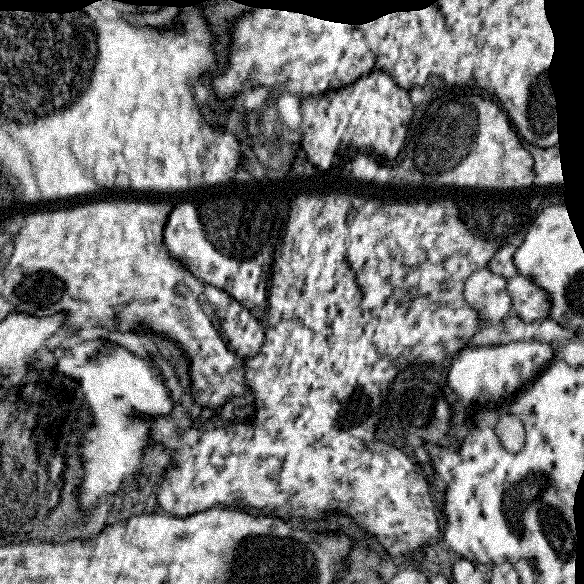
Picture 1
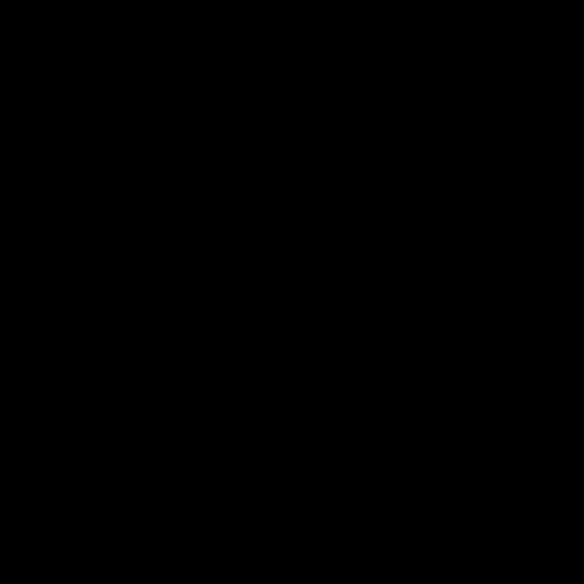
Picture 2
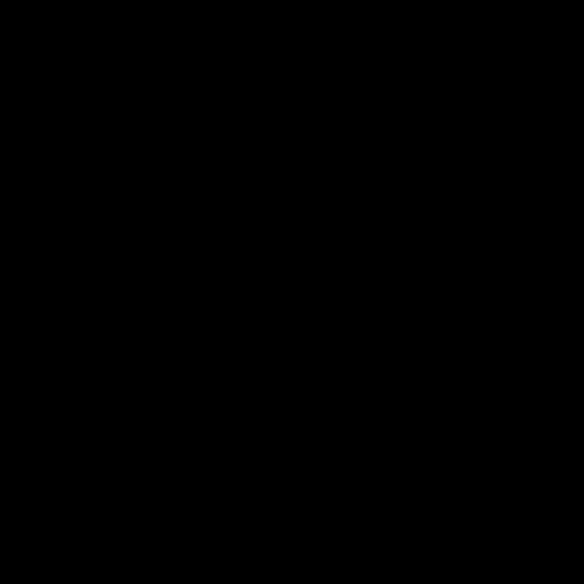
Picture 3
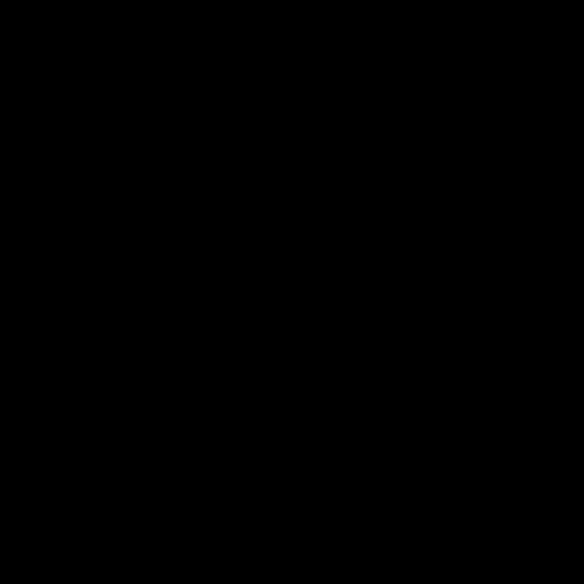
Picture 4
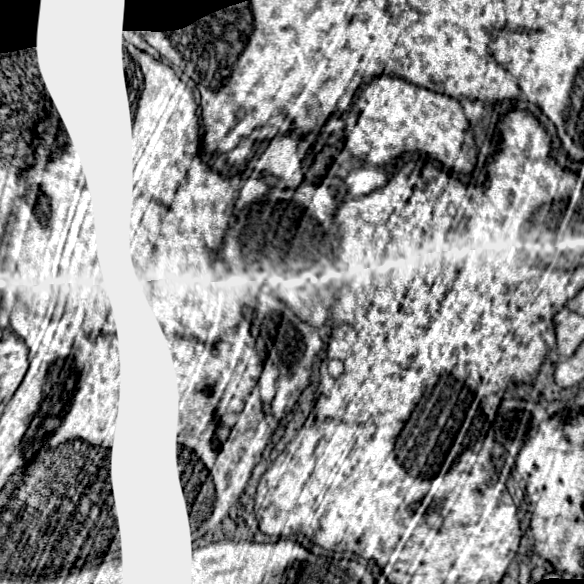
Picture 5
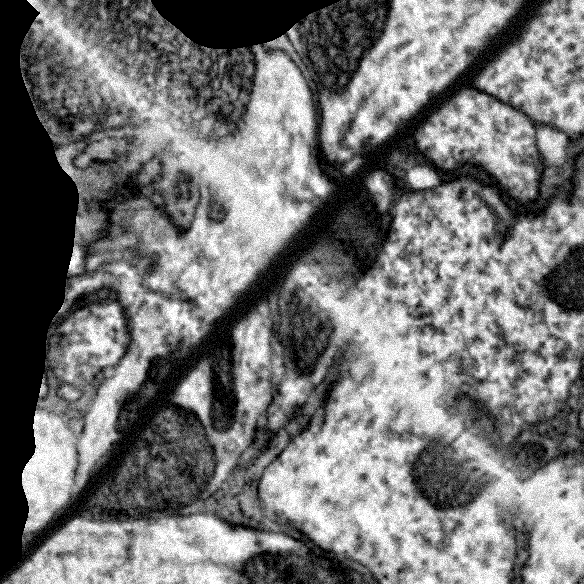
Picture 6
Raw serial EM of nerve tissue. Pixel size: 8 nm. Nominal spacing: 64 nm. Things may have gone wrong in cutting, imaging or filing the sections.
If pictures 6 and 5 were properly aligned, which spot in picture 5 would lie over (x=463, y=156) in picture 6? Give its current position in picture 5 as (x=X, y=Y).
(x=408, y=156)

